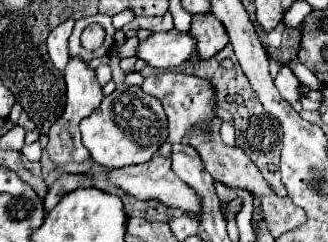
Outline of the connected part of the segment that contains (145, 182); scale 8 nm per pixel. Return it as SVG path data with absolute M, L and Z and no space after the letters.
M154 155L148 163L142 163L142 165L130 165L130 167L120 167L120 169L112 169L108 171L108 181L122 189L124 193L136 197L138 201L160 201L164 207L170 207L170 209L180 209L182 213L186 215L192 215L194 219L200 221L202 217L202 203L200 203L200 197L198 193L188 187L170 167L170 159L162 157L162 155Z

